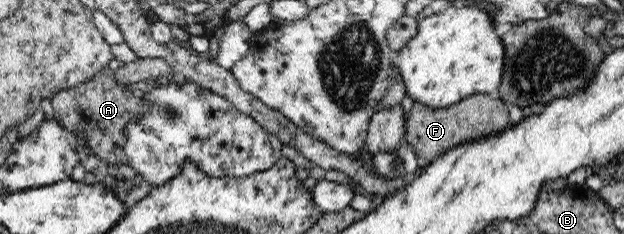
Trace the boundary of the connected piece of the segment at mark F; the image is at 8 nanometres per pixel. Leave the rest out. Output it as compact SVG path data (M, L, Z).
M483 93L468 96L457 104L449 108L441 108L441 110L431 110L417 102L405 117L404 123L404 141L417 155L421 168L449 150L473 141L487 139L488 136L510 128L506 103L496 95Z

